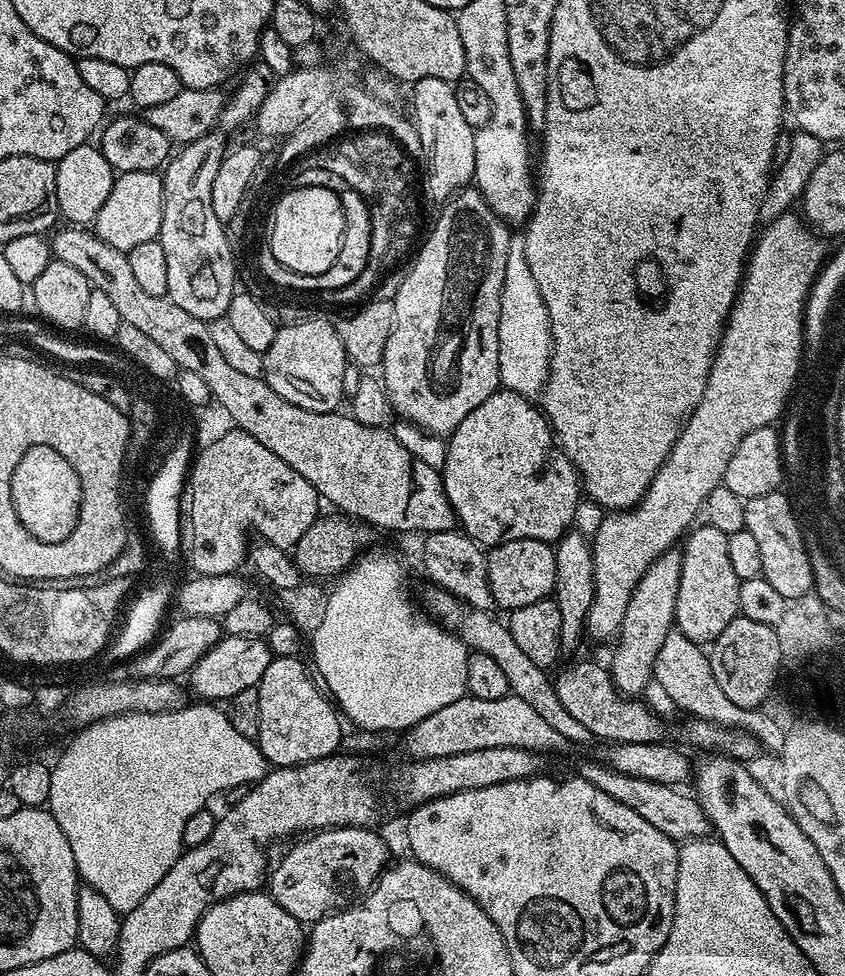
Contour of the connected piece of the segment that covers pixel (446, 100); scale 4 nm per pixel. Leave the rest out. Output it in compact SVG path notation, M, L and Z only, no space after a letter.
M422 78L415 81L411 88L410 116L418 130L418 138L422 138L422 154L418 160L418 168L422 173L422 192L427 199L429 196L436 206L440 206L474 177L476 129L462 115L455 87L449 81L442 78Z

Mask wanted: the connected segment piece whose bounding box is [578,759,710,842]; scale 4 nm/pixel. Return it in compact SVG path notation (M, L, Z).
M588 760L581 766L580 772L578 772L579 779L598 786L598 790L602 790L602 794L610 794L610 798L614 798L614 802L622 802L622 806L630 806L630 810L634 810L634 814L646 818L646 822L650 822L650 826L658 826L658 830L662 830L662 834L666 834L677 842L698 840L709 835L708 816L695 795L688 793L687 796L684 790L670 784L659 784L650 782L646 778L634 778L630 774L622 774L603 762L593 760Z

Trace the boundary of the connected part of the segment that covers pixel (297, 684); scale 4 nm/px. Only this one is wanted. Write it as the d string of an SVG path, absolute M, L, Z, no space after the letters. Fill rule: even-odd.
M294 656L275 657L266 666L266 674L262 674L258 685L258 747L269 765L278 768L293 768L296 764L333 755L340 747L342 735L342 720L333 701L315 688L309 669Z

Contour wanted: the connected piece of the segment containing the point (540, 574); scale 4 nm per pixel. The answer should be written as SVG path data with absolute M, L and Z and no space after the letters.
M518 538L489 547L486 574L492 603L509 612L539 600L547 600L556 591L556 549L549 541Z

